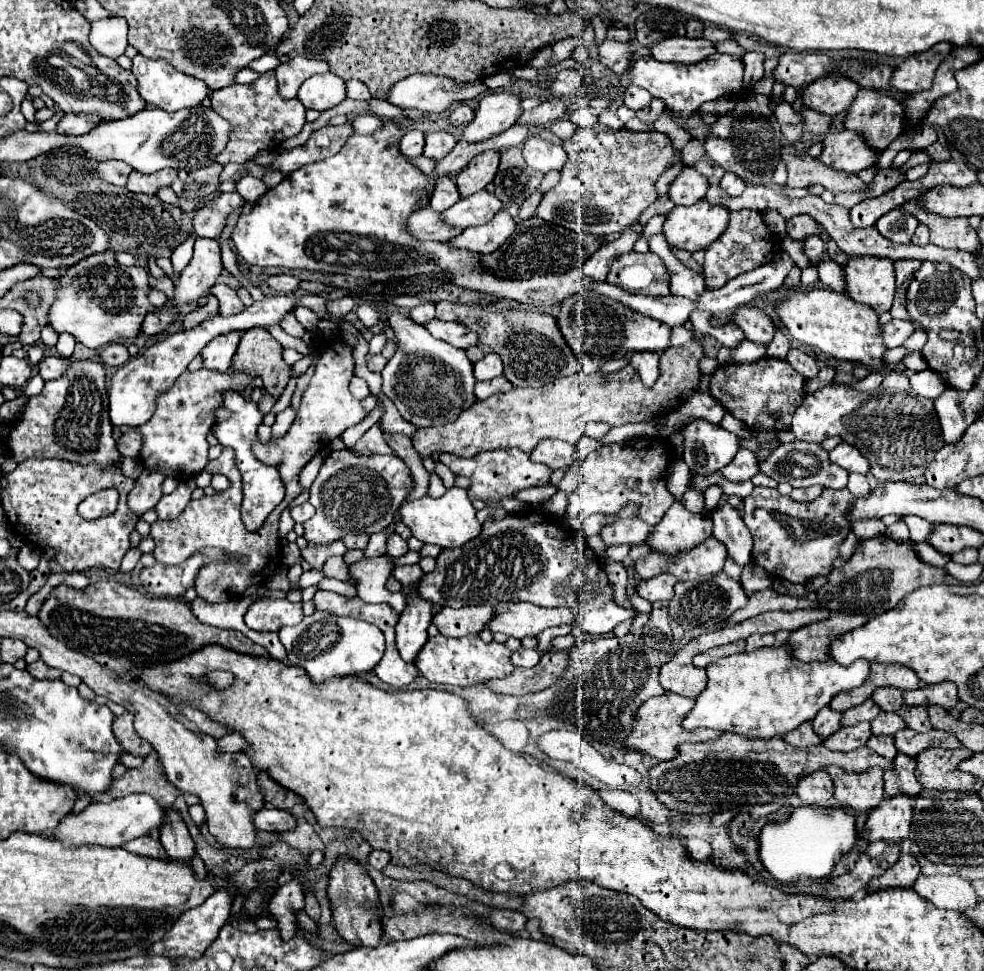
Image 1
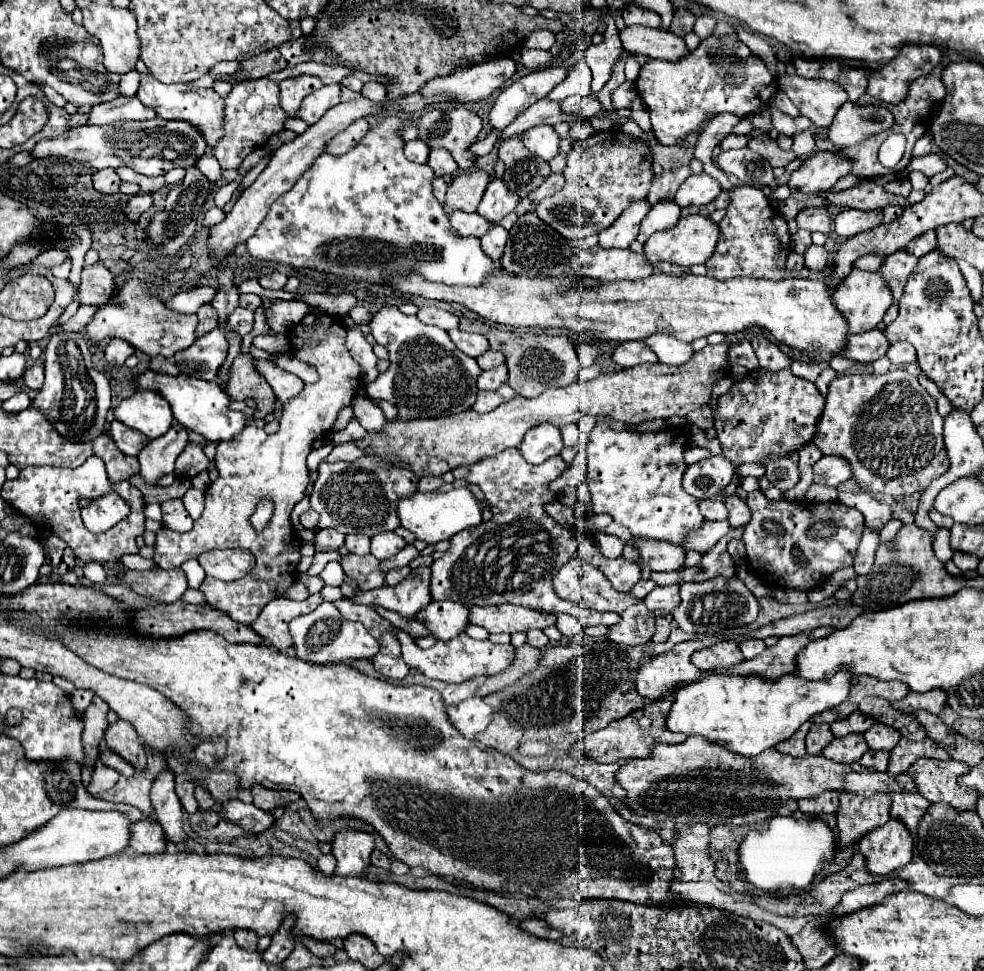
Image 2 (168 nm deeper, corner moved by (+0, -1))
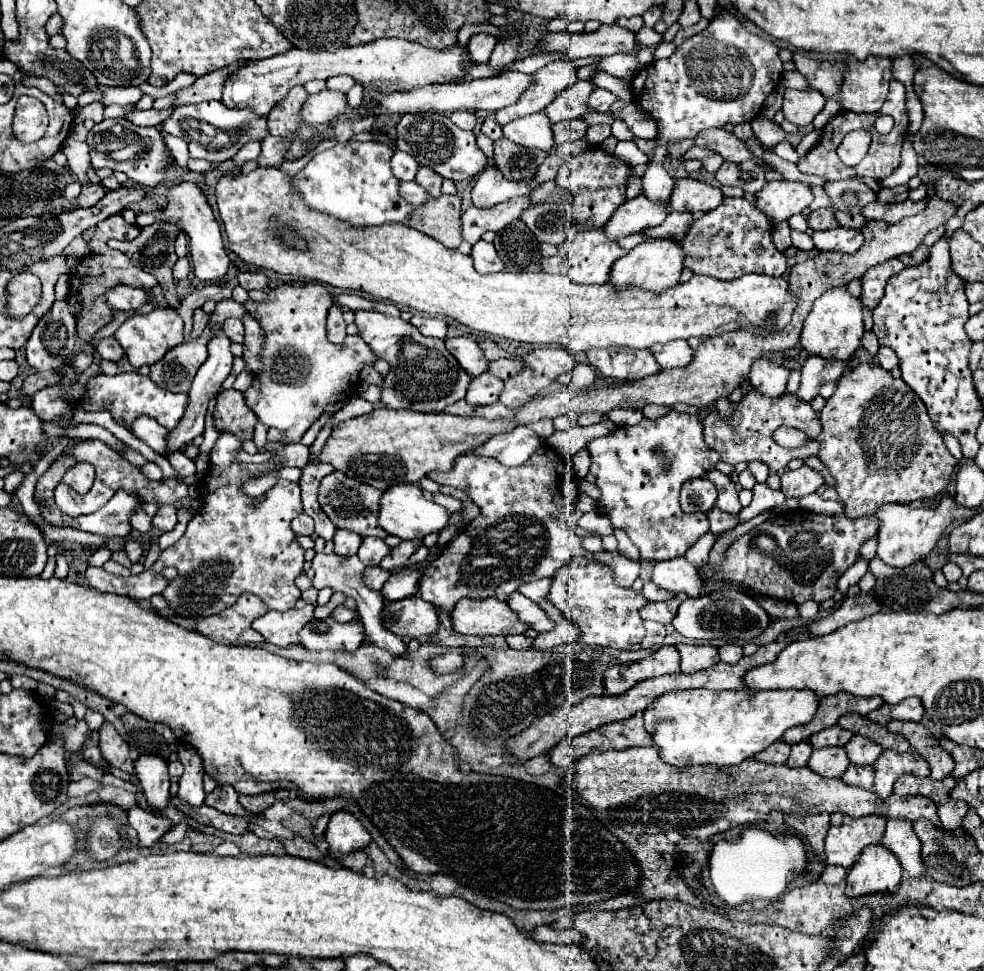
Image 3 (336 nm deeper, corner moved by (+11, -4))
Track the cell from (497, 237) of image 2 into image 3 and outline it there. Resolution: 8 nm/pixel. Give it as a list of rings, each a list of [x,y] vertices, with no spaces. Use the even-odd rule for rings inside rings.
[[[478,241],[474,247],[472,247],[472,259],[474,259],[474,267],[478,273],[484,273],[484,275],[490,275],[490,273],[500,273],[504,271],[504,261],[498,257],[496,249],[492,243],[486,243],[486,241]]]

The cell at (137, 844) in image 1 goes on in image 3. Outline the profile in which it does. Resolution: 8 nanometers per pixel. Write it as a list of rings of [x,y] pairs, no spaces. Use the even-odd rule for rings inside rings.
[[[134,805],[128,811],[128,823],[130,823],[132,829],[136,829],[138,841],[140,841],[142,847],[154,845],[156,841],[162,839],[164,833],[168,833],[174,827],[174,823],[170,819],[156,815],[152,811],[146,811],[140,805]]]

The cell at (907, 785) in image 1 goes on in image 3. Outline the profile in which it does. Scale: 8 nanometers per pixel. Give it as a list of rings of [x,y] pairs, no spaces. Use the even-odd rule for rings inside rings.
[[[888,821],[886,833],[882,837],[882,845],[896,855],[906,877],[926,875],[920,857],[920,841],[912,831],[912,825],[906,825],[906,821]]]

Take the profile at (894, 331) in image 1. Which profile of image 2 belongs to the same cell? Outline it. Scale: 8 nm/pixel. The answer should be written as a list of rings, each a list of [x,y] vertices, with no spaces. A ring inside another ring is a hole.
[[[875,328],[873,332],[867,334],[851,334],[847,342],[847,350],[843,350],[841,356],[869,364],[885,356],[887,350],[889,350],[889,340],[885,338],[885,332]]]

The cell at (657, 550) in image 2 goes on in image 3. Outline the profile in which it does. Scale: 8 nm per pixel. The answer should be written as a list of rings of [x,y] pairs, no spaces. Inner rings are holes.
[[[674,557],[670,561],[660,561],[654,569],[652,581],[672,593],[686,593],[688,597],[702,595],[702,579],[698,569],[684,557]]]

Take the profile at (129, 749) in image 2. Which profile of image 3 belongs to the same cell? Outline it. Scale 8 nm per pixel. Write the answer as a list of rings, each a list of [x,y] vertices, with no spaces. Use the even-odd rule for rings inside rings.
[[[104,723],[100,727],[98,735],[100,735],[102,757],[106,759],[106,763],[110,767],[118,767],[118,769],[122,769],[126,773],[134,773],[134,761],[130,759],[130,749],[122,741],[122,737],[118,735],[118,731],[110,723]]]

